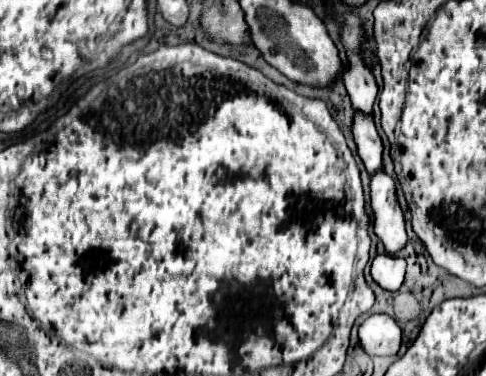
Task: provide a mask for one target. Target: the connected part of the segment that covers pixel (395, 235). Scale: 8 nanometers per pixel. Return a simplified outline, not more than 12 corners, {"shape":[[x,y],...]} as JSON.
{"shape":[[371,175],[375,235],[391,255],[409,243],[395,183]]}

